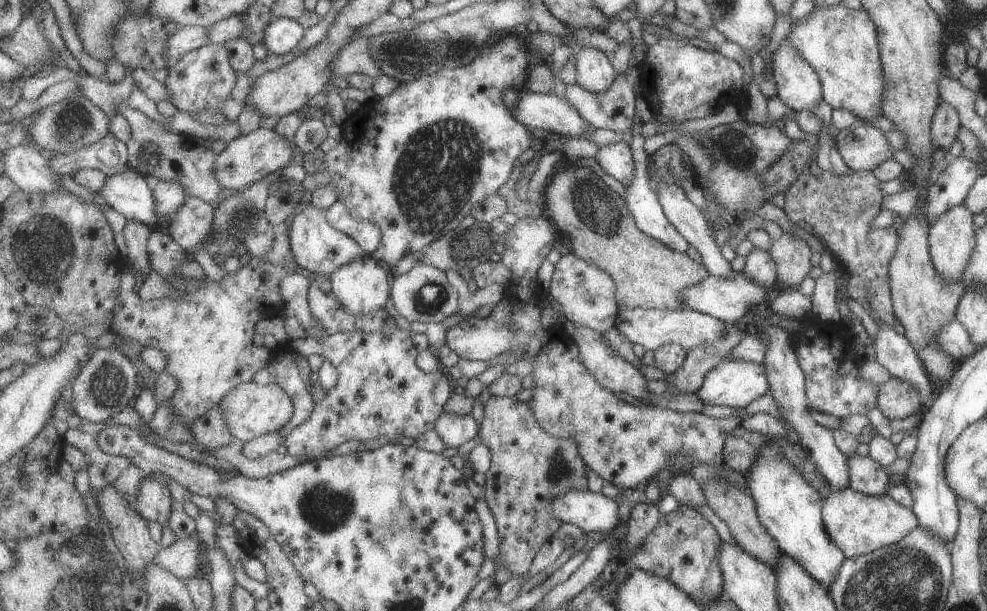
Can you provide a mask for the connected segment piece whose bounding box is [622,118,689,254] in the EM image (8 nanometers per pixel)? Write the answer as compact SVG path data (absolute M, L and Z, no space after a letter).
M637 118L637 123L632 128L632 142L630 142L630 148L634 156L634 178L624 184L625 193L622 198L626 198L626 208L634 218L634 222L637 224L638 230L649 235L651 238L657 239L659 242L665 244L674 251L680 252L680 254L687 254L689 243L682 237L682 234L670 223L670 220L666 217L660 200L658 200L658 194L651 187L651 182L647 177L647 159L646 152L644 152L644 124Z

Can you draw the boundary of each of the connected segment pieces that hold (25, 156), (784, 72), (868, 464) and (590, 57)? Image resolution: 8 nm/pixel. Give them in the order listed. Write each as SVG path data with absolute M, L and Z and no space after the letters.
M22 144L18 148L2 150L4 175L10 176L18 189L26 192L48 192L54 194L62 186L62 176L52 170L50 157L36 146Z
M782 41L773 56L777 96L782 103L798 112L814 112L820 100L824 100L817 71L788 42Z
M848 457L849 487L866 496L886 496L890 487L891 475L888 470L871 457Z
M585 45L575 51L575 55L577 84L593 94L607 92L617 78L608 56L598 48Z

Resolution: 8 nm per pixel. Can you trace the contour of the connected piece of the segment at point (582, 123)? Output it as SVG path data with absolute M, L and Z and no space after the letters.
M518 90L517 93L514 118L518 118L518 122L524 122L530 129L542 128L556 135L573 138L588 138L591 134L586 130L586 120L576 112L576 108L553 93L530 90Z

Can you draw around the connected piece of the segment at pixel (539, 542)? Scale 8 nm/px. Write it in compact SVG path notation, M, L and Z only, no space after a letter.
M490 396L486 403L485 417L480 432L481 443L490 450L490 468L486 472L486 502L494 516L499 538L499 554L495 559L496 568L504 564L516 577L528 572L536 552L546 544L546 540L564 524L550 512L550 502L568 494L568 490L588 490L586 462L578 451L576 440L555 438L534 416L534 410L528 402L520 402L512 396Z

